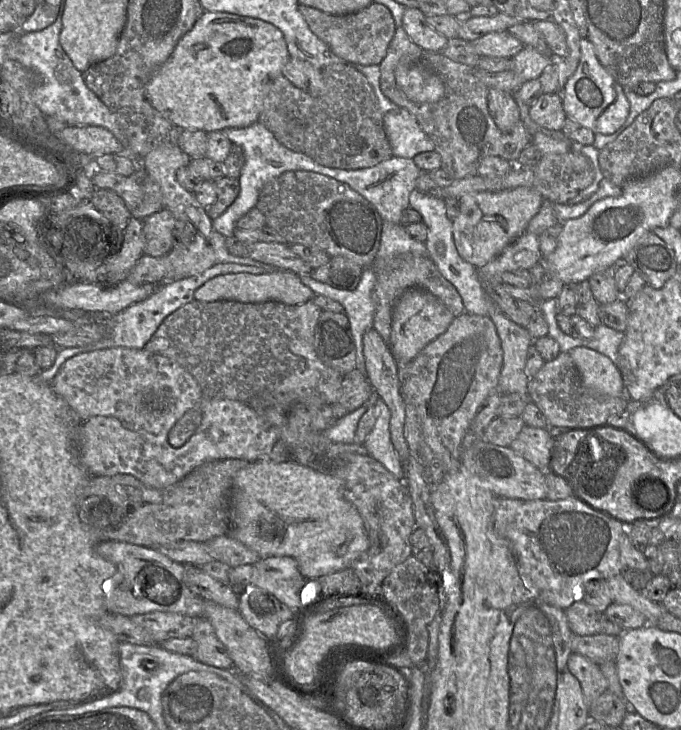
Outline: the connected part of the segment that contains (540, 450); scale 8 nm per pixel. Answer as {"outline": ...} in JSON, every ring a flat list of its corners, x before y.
{"outline":[[524,426,510,444,516,454,524,458,541,471,547,471,547,464,552,458,554,438,546,428]]}

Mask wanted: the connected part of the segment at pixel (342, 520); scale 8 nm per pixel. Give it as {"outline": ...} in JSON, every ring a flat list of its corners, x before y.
{"outline":[[260,459,249,463,236,474,229,499,230,503,227,505,229,534,255,551,262,559,274,556,294,558,300,573,307,579,318,580,350,568,369,546,360,514,345,498,342,480,332,473,316,471,292,460,273,462]]}

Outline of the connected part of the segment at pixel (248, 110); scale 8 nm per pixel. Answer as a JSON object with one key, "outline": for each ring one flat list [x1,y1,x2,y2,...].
{"outline":[[205,11,195,23,194,27,179,40,168,60,153,73,146,86,146,96,151,105,165,119,169,120,180,130,202,130,209,133,213,131,223,131,226,128,248,127,259,120,264,100,275,79,283,74,283,68,290,58,283,33,273,24,257,18,239,16,225,12]]}

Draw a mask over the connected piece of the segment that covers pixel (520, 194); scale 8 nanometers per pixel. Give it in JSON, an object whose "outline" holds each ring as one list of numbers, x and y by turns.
{"outline":[[533,187,463,195,459,198,460,213,452,221,458,253,476,268,486,265,526,232,528,222,538,213,543,201,544,198]]}

